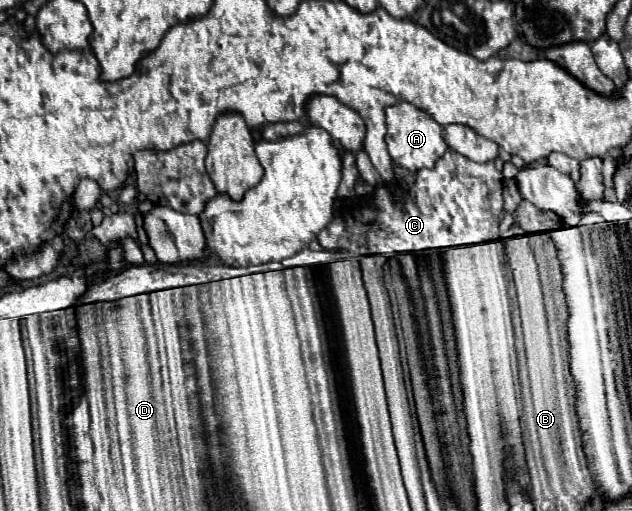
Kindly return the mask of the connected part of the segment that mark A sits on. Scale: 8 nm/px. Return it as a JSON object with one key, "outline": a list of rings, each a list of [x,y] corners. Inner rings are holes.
{"outline":[[[408,101],[386,107],[386,147],[394,165],[400,165],[410,171],[420,171],[424,167],[432,167],[436,159],[444,155],[448,145],[442,139],[442,125],[438,125],[430,115],[420,111]]]}

